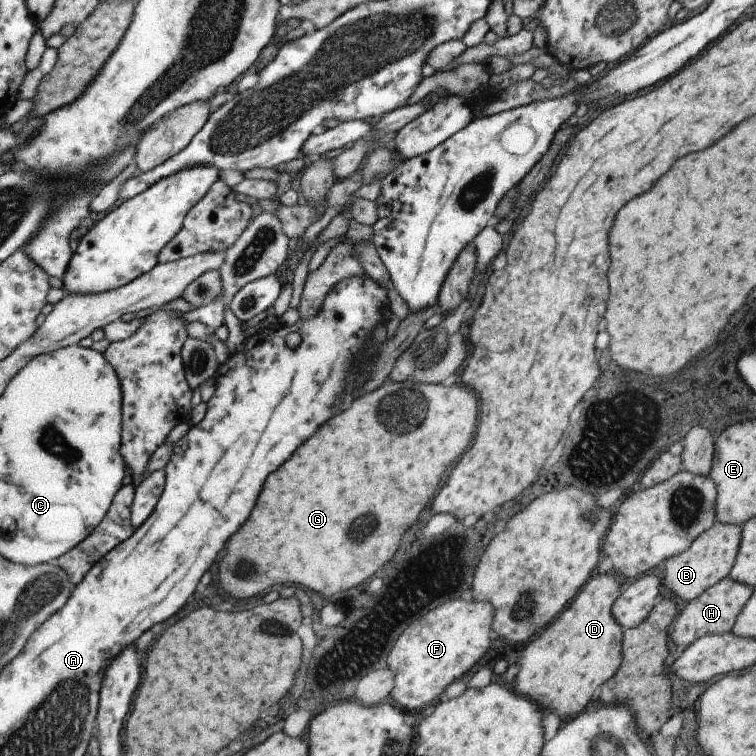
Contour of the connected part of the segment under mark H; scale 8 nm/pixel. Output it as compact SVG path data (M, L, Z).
M729 577L721 579L706 592L702 592L697 598L690 600L685 607L677 614L677 618L671 623L669 632L670 642L678 648L687 646L703 635L722 635L729 633L736 616L740 613L741 607L749 600L752 588L750 586L735 582Z

